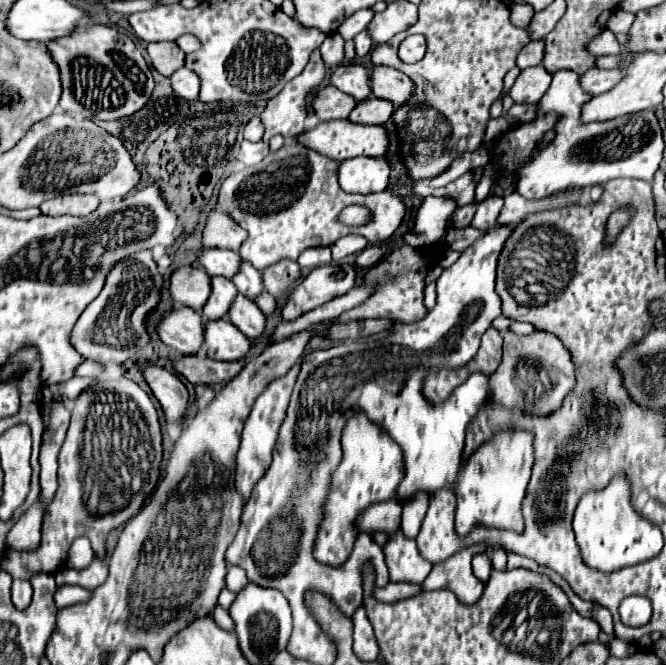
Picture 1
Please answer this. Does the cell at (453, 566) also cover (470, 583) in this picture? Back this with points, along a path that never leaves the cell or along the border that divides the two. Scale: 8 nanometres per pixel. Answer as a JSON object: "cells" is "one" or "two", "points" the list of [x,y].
{"cells":"one","points":[[464,571]]}

